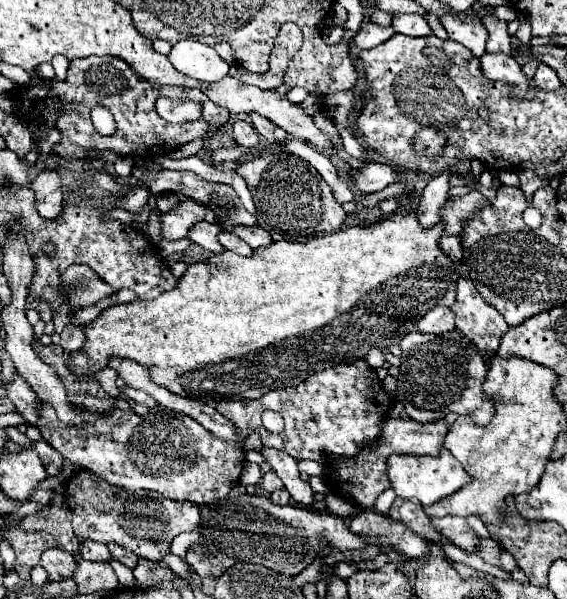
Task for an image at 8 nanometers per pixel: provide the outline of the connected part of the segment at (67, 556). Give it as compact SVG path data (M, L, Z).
M47 549L41 557L41 565L47 569L51 581L61 581L67 577L73 577L77 559L75 555L61 551L61 549Z

